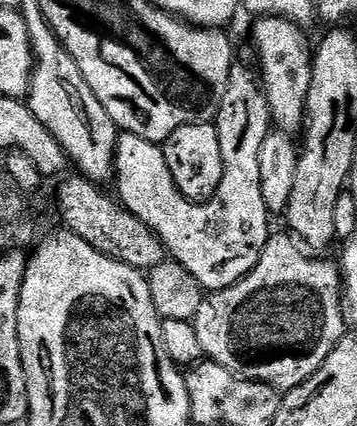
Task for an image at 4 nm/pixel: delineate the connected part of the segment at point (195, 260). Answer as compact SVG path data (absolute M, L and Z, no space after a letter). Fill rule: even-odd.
M239 65L232 66L231 76L229 77L229 85L225 97L219 106L219 114L215 116L213 122L219 131L221 139L221 149L223 150L223 180L217 189L217 193L207 203L190 203L185 196L177 189L177 185L173 181L173 173L169 173L167 162L163 156L163 149L160 144L150 143L136 135L128 135L126 133L118 136L115 144L115 173L113 176L114 182L119 182L119 195L117 194L118 202L123 205L128 211L137 216L157 235L160 241L166 248L166 254L170 256L174 262L185 265L185 269L189 269L189 273L193 273L193 277L197 277L197 285L203 287L204 292L214 293L216 291L224 291L229 289L229 285L237 285L237 281L241 281L249 274L257 265L257 261L261 261L261 253L267 244L267 238L273 234L273 227L271 227L271 219L273 219L272 212L267 210L265 205L265 197L261 193L261 145L265 145L268 135L272 134L273 124L271 122L271 110L267 104L267 95L264 93L261 80L254 70L251 71L247 67L239 67Z

